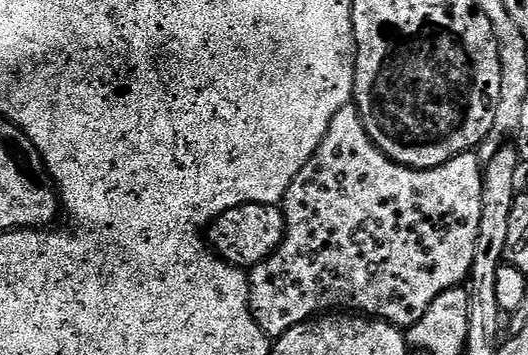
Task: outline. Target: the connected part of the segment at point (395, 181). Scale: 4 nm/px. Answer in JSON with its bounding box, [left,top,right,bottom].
[249,102,484,337]

